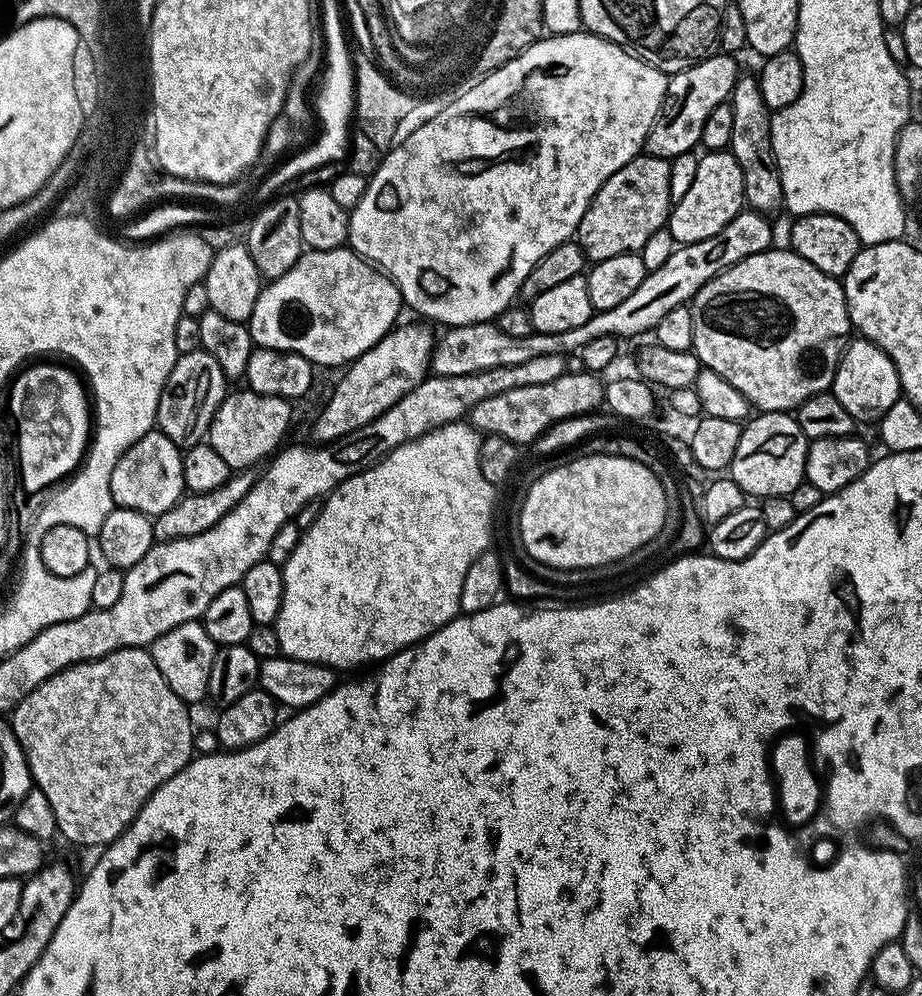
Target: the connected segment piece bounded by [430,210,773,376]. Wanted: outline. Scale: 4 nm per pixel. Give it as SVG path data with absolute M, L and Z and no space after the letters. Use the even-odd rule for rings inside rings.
M741 210L737 216L718 234L710 238L702 238L702 242L690 242L676 246L666 262L657 269L649 271L642 278L642 286L626 298L626 302L618 302L610 310L593 311L592 317L582 326L574 326L574 330L562 330L562 334L546 334L532 331L526 338L510 338L510 334L501 332L495 322L467 324L457 328L449 327L432 346L431 371L438 376L454 374L474 374L482 370L494 370L498 366L519 366L522 362L530 362L541 354L558 354L566 357L569 353L579 353L586 342L602 336L640 336L643 332L651 333L662 322L662 317L674 306L688 304L720 272L730 266L742 262L759 252L767 252L773 247L772 224L763 212Z

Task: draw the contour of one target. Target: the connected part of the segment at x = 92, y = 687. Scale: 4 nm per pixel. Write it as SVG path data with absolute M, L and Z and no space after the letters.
M147 647L120 648L117 652L103 656L101 660L85 660L83 664L73 664L72 667L65 668L57 676L52 676L46 682L42 682L29 696L22 698L22 702L18 702L16 708L12 709L10 727L12 733L16 735L20 749L24 751L33 785L40 788L42 794L46 794L46 798L50 801L50 810L54 810L59 835L61 837L64 835L72 844L107 846L123 834L124 829L140 813L147 800L167 780L174 778L174 774L178 774L184 769L189 760L193 759L194 727L192 728L192 716L188 712L191 712L189 705L185 704L182 698L178 698L178 694L174 694L174 690L170 690L166 678L162 678L162 670L158 670L158 666L154 666L154 658Z

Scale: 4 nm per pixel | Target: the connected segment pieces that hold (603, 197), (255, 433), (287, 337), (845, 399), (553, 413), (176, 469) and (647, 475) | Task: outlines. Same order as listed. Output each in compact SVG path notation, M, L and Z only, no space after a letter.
M641 154L618 170L594 194L582 222L576 227L575 241L589 261L614 258L614 254L639 253L650 236L665 227L673 202L670 196L669 161Z
M251 390L243 391L229 391L218 406L206 437L207 444L218 450L230 470L243 470L259 465L259 460L267 461L285 443L284 435L292 424L293 405L289 401Z
M345 246L334 250L305 251L276 280L267 281L254 302L254 314L247 320L252 342L258 348L273 348L302 354L314 366L340 364L347 366L370 350L387 332L397 327L401 319L402 301L395 282L384 275L375 264L363 260L357 252Z
M863 338L853 339L840 355L840 365L834 374L834 382L830 389L833 396L850 410L857 422L873 420L879 422L896 400L901 399L902 389L898 370L892 359L877 344Z
M587 370L568 373L538 386L518 386L518 390L506 390L506 394L494 394L486 402L478 402L470 413L470 423L477 432L489 436L510 438L518 446L536 440L551 424L568 420L571 416L584 416L604 404L605 381Z
M159 430L147 432L130 450L126 450L118 458L118 466L114 466L114 474L110 474L110 494L112 503L117 508L129 508L144 512L150 518L170 510L174 502L185 495L186 489L182 478L182 449L166 434Z
M587 456L586 458L578 458L574 462L563 464L554 470L550 470L545 476L539 476L533 484L527 485L525 492L528 493L525 494L524 505L520 508L520 540L524 543L525 550L537 560L538 565L543 567L582 568L617 562L620 558L626 558L634 550L646 546L662 529L662 524L666 520L666 494L664 493L660 476L655 472L651 472L646 466L642 466L642 462L634 462L630 458L622 458L621 456Z

